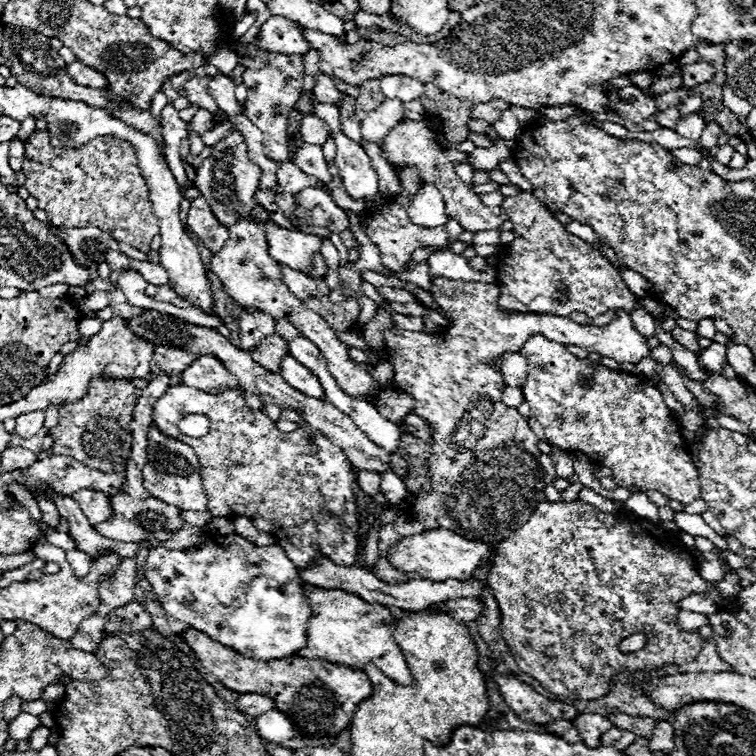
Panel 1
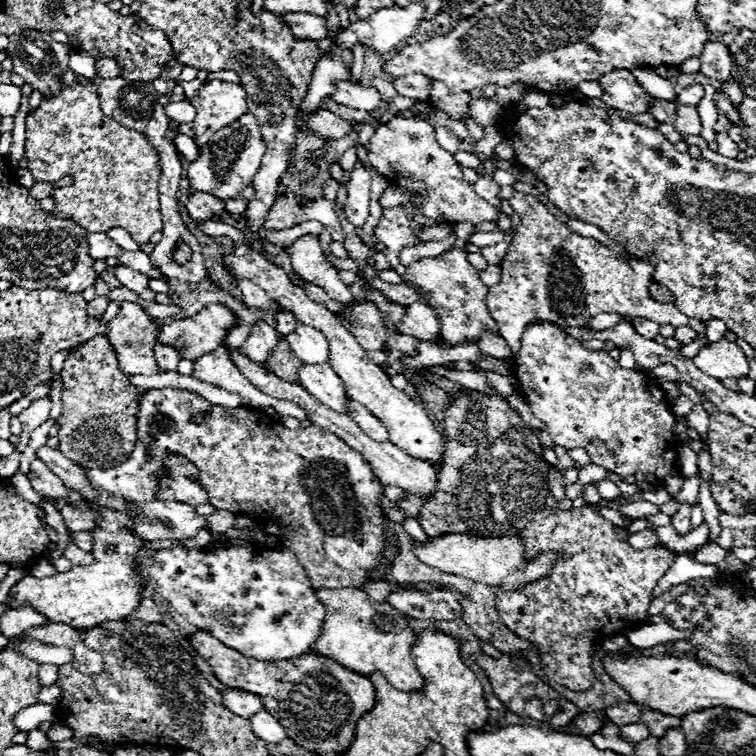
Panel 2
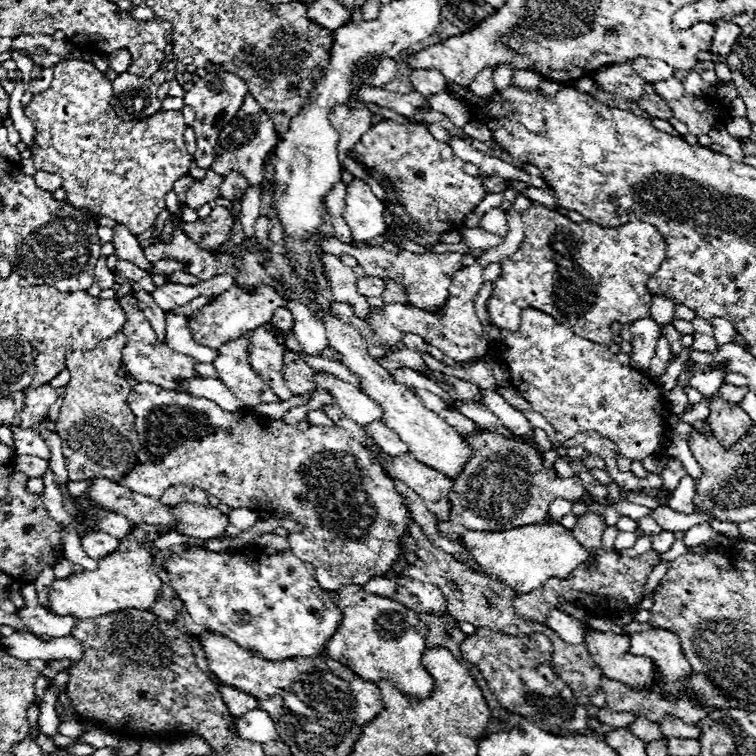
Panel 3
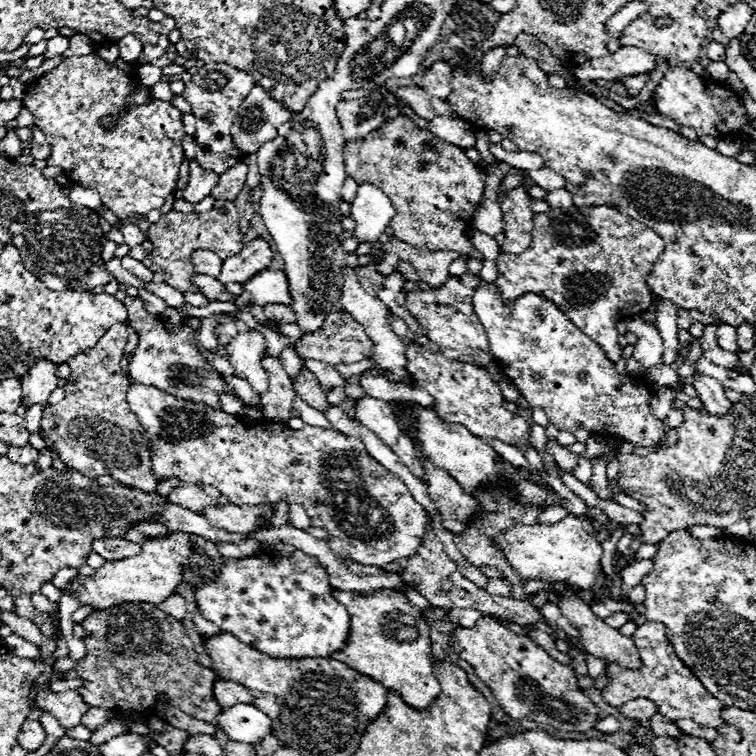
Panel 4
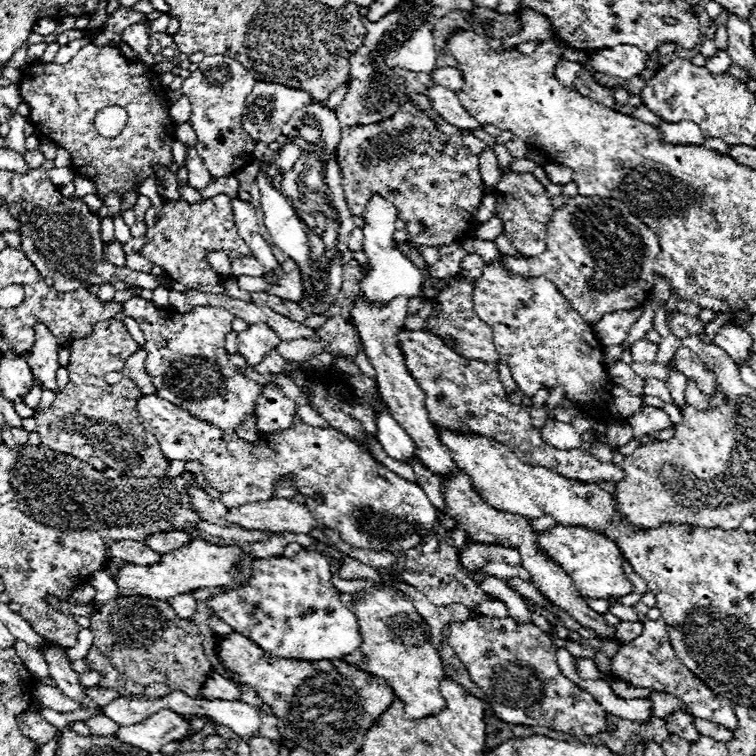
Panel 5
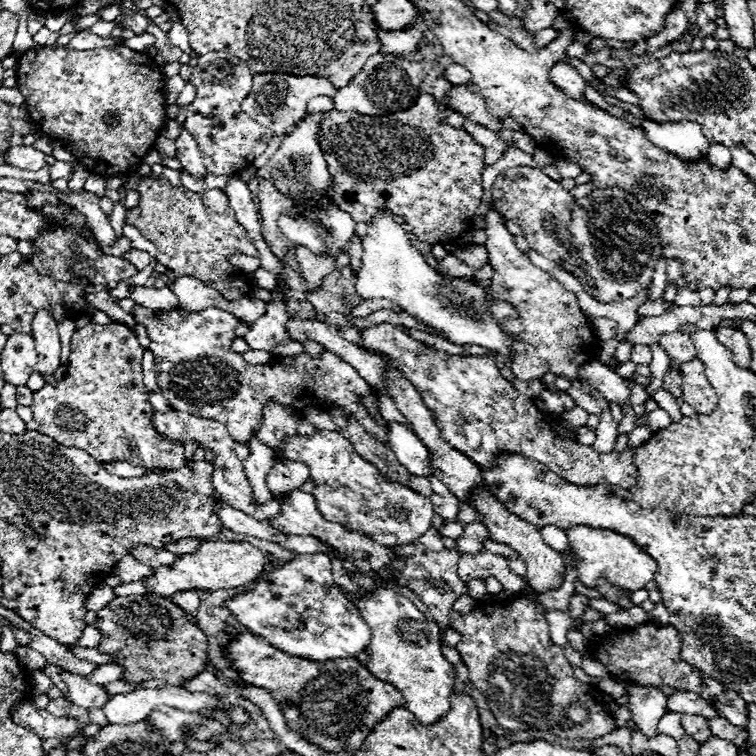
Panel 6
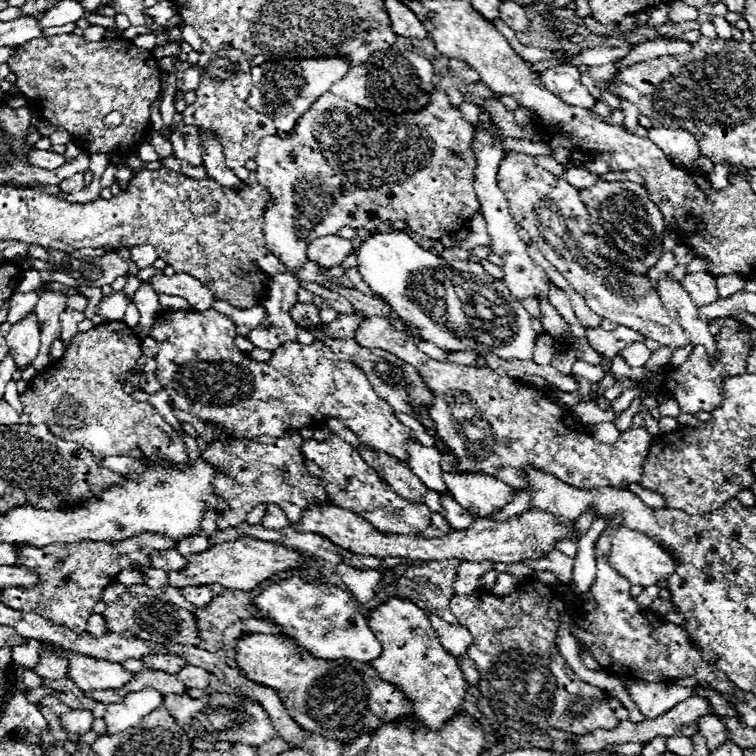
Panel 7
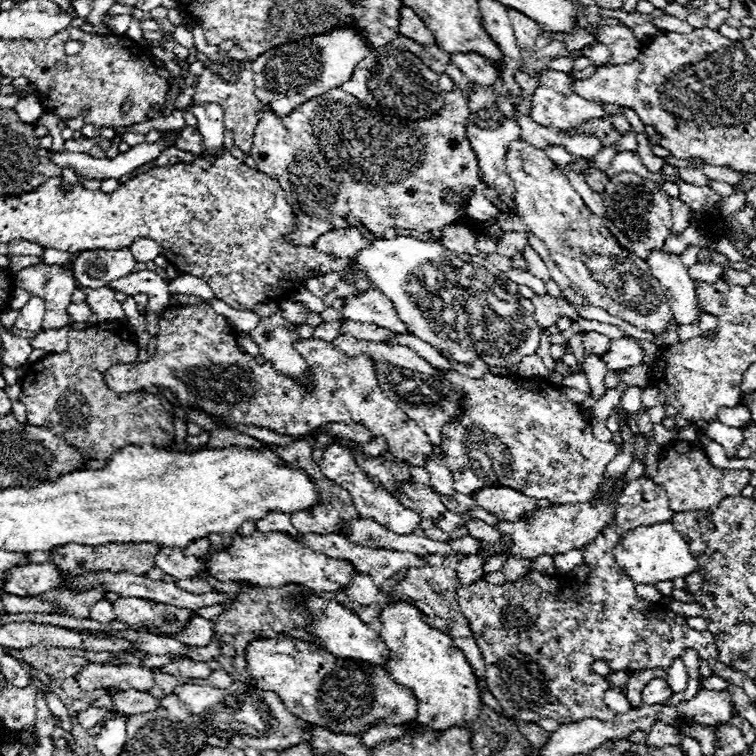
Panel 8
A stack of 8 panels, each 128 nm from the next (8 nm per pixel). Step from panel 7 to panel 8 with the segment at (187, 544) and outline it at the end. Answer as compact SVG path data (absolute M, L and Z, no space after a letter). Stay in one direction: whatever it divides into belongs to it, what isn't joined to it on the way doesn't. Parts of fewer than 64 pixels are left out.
M198 538L198 542L192 542L190 546L186 546L184 554L186 556L206 556L206 554L210 554L210 550L212 550L210 542L206 538Z

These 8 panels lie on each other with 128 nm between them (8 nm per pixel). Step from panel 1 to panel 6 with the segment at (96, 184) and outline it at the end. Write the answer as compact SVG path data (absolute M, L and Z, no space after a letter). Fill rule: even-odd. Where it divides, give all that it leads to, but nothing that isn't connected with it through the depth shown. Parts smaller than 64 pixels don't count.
M34 46L18 58L18 88L26 98L30 120L46 136L54 136L68 148L68 152L90 172L106 178L136 172L142 158L166 126L166 98L164 98L164 74L150 54L140 54L126 46L118 48L94 48L82 52L66 52L66 48L50 50L50 46ZM118 114L120 124L116 128L106 126L106 116Z

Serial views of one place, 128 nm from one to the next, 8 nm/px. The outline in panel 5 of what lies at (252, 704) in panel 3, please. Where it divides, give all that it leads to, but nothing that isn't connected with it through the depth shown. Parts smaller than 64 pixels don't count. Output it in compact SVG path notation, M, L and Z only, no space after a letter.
M212 672L202 688L202 696L208 700L238 700L240 698L240 688L232 680L226 680L218 672Z

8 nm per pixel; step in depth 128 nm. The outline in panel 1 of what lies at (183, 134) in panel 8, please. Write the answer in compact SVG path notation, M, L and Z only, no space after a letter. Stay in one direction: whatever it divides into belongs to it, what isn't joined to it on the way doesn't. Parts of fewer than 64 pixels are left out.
M202 196L194 198L188 210L188 228L204 242L212 252L218 252L228 240L228 228L222 226Z

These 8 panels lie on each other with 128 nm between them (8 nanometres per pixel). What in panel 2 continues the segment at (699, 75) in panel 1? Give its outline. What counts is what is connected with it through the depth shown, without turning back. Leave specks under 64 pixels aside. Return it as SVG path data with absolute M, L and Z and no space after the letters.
M710 40L706 42L702 54L700 54L700 70L698 74L702 76L708 76L708 78L716 78L718 82L726 82L730 80L730 68L732 68L732 62L730 62L730 54L726 50L724 44L720 44L718 40Z

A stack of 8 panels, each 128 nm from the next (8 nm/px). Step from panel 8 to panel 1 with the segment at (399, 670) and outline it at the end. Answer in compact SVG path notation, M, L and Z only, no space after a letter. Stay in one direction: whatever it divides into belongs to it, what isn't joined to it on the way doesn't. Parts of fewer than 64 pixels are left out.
M308 584L306 598L314 614L310 616L306 628L306 646L296 652L298 656L308 660L318 658L332 664L344 664L348 668L364 668L364 664L374 664L402 686L414 682L404 654L392 636L394 616L388 612L386 606L368 604L362 598L344 590L324 590Z

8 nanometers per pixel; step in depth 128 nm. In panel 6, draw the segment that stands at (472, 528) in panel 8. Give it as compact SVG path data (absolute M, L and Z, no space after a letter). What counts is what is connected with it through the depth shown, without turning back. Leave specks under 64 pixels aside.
M430 476L428 480L430 480L430 486L432 486L432 490L434 490L432 496L430 496L430 500L434 502L436 514L438 514L442 520L452 522L452 520L456 518L456 514L458 514L458 508L460 508L458 498L456 498L436 476Z

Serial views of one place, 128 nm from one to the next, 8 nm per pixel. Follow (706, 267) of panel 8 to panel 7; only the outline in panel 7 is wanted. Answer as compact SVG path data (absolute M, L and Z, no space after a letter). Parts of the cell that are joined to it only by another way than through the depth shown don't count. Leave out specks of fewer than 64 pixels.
M704 272L686 274L686 278L682 280L682 288L690 294L690 300L694 300L694 304L698 304L698 306L712 304L718 298L716 278L708 276Z

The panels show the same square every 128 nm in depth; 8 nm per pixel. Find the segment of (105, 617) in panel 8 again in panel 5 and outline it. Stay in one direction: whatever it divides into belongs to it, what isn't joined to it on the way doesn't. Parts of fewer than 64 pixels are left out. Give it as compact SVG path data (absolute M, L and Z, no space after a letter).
M82 628L82 630L78 632L78 642L76 642L76 646L66 648L68 660L70 660L70 662L74 662L74 660L84 658L84 656L88 654L90 646L92 646L92 632L90 632L88 628Z

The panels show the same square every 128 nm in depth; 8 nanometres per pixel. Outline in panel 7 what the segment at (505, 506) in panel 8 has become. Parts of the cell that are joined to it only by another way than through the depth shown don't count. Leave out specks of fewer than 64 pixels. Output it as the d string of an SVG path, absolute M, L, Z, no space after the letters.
M434 438L434 442L442 454L442 474L448 492L474 516L486 518L514 498L514 490L490 474L458 472L456 456L448 448L442 448L440 440Z

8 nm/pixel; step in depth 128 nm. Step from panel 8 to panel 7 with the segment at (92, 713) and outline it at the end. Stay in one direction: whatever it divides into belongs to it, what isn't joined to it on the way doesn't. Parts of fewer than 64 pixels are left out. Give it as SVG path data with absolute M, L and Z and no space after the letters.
M70 710L68 714L60 714L60 726L66 732L78 734L78 736L90 732L92 722L94 722L94 716L90 710Z

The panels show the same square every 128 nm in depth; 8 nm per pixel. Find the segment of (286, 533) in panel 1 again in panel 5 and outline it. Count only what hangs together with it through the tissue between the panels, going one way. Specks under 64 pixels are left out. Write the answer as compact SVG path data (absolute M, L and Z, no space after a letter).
M142 394L142 398L138 398L136 408L140 410L140 412L138 412L138 418L140 418L142 426L146 426L146 430L150 430L150 432L156 436L156 440L158 440L158 444L160 444L160 450L162 450L164 458L168 458L168 462L172 462L172 460L182 460L182 462L192 462L192 460L194 460L194 462L198 462L198 464L200 464L200 470L202 470L202 474L204 474L204 478L208 480L208 484L212 484L212 488L216 488L216 490L222 494L220 500L222 500L228 508L236 508L236 506L242 506L242 504L248 504L248 502L258 502L258 500L270 500L270 498L274 496L276 482L278 482L282 476L290 476L290 478L294 480L298 492L300 492L300 494L306 494L306 504L308 504L308 506L316 506L316 518L318 518L318 522L322 522L322 526L328 526L328 528L336 530L336 532L340 534L340 538L342 538L346 544L350 544L352 548L366 548L366 550L374 550L374 552L386 550L386 552L390 552L390 554L402 552L402 550L410 550L410 548L414 548L416 544L420 544L422 536L426 536L428 530L432 530L432 528L438 524L436 508L430 504L428 496L422 492L422 488L420 488L418 484L414 484L414 482L410 482L410 480L404 480L404 478L400 478L398 474L390 472L388 468L384 468L382 464L378 464L368 452L364 452L356 442L352 442L350 438L342 436L342 434L340 434L338 430L334 430L334 428L314 428L314 426L308 426L308 424L298 422L298 424L290 426L290 430L274 432L274 434L272 434L272 440L258 438L256 442L246 442L246 440L238 438L236 432L226 432L226 430L222 430L222 428L218 428L218 426L214 426L214 424L210 424L210 422L206 422L206 420L198 420L198 418L194 418L192 414L188 414L186 410L180 410L178 406L174 406L172 402L160 398L160 396L156 396L156 394L148 394L148 396Z

